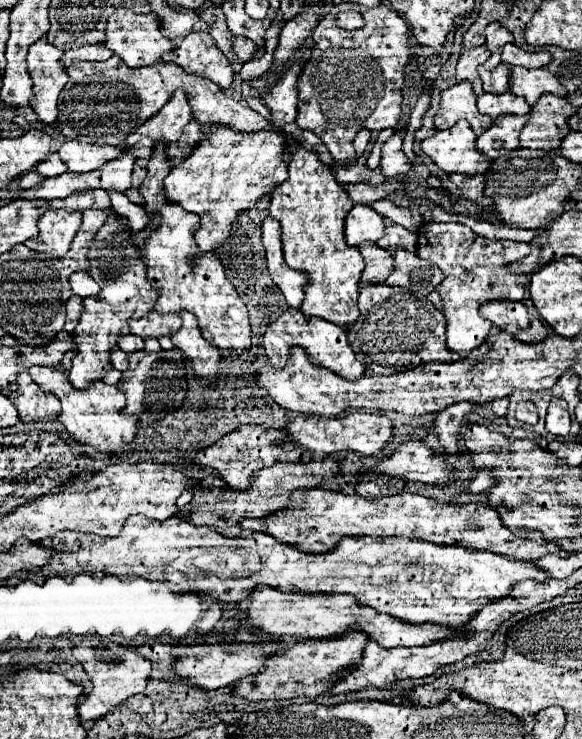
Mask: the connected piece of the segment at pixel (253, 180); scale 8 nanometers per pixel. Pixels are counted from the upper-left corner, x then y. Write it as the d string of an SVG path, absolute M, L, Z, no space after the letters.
M295 61L287 71L283 71L283 77L273 81L267 91L259 95L271 113L271 129L261 133L237 133L235 129L213 125L203 133L203 139L195 145L193 153L179 165L171 167L171 173L165 177L163 187L167 199L179 203L185 211L201 215L201 229L195 233L199 253L219 251L223 241L229 237L231 223L237 215L255 207L259 197L269 195L289 177L285 161L285 149L289 149L289 145L283 127L293 123L297 117L297 77L301 67L303 61Z

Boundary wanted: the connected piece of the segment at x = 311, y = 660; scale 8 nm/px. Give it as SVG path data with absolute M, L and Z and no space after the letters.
M351 629L341 633L339 637L329 639L307 639L291 645L281 655L269 655L265 659L265 669L255 673L253 677L245 677L245 681L235 683L235 693L249 701L261 699L291 699L291 697L317 697L329 691L329 681L341 673L341 669L349 669L349 665L357 665L361 661L363 649L369 641L367 633L359 629Z

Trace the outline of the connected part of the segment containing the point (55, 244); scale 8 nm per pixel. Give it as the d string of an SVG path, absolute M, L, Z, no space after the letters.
M47 209L37 227L39 235L25 241L25 245L47 257L65 257L71 241L81 225L81 213L69 213L63 209Z

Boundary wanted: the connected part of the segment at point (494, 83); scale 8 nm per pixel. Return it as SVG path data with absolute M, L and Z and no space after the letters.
M499 63L491 71L485 69L485 67L481 67L477 71L479 71L479 77L483 81L483 91L489 91L489 93L497 93L499 95L499 93L505 93L509 89L509 79L507 79L509 65Z

